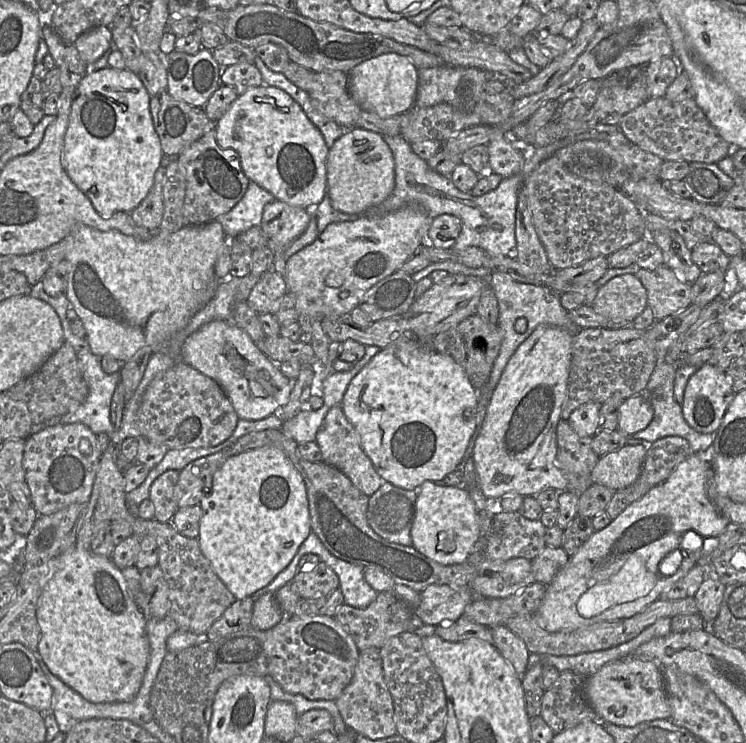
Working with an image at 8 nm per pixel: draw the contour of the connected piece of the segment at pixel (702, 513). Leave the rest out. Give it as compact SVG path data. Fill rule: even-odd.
M709 449L691 453L676 466L666 480L650 488L608 526L594 531L569 558L547 585L544 598L534 614L537 624L548 632L574 630L598 622L630 618L662 598L666 590L697 565L697 560L701 557L701 539L718 537L730 523L730 519L714 504L713 496L715 497L714 470L709 462ZM679 548L682 560L679 557L673 561L667 559L662 567L661 562Z

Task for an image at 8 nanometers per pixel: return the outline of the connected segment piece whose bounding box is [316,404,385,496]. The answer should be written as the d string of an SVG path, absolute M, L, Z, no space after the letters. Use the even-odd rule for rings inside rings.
M340 405L333 406L320 426L316 442L321 450L322 461L342 471L352 484L367 496L374 494L385 481L376 472L371 460L364 453L357 431L344 415Z

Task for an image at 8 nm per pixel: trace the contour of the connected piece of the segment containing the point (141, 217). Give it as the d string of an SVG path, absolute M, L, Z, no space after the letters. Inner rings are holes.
M159 167L155 173L155 181L147 197L130 215L136 225L155 232L159 229L163 218L163 179L165 169Z

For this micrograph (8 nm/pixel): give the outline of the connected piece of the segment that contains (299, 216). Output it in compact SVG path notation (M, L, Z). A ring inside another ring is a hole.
M280 200L265 205L261 227L267 236L267 248L274 254L274 271L285 273L285 250L302 235L311 219L311 214L303 208L290 206Z

